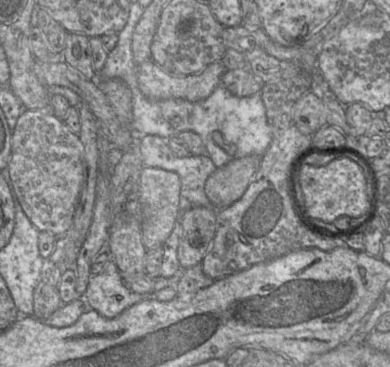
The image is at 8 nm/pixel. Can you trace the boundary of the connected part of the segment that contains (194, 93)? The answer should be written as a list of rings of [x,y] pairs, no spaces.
[[[152,60],[137,67],[138,87],[151,100],[184,99],[197,102],[207,98],[221,83],[226,71],[221,61],[214,62],[199,73],[180,76],[163,70]]]

